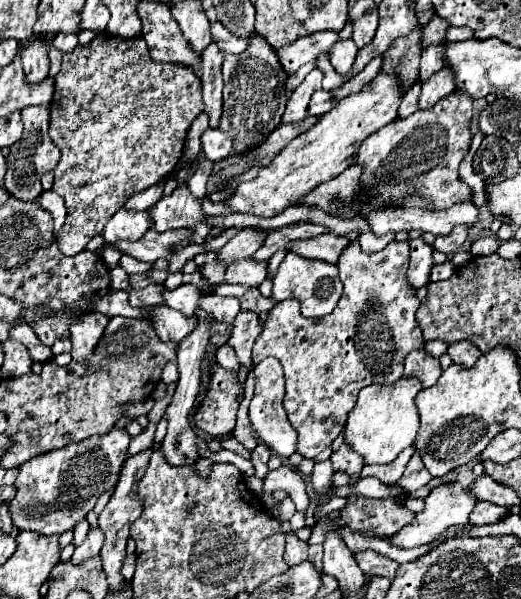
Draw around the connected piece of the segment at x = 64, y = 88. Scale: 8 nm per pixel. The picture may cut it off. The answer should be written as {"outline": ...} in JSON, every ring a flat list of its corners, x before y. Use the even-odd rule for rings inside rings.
{"outline":[[98,34,90,44,78,46,62,56,62,68,56,74,54,98,50,102,50,138,62,154,52,172,52,190,66,200,68,210,66,222,56,238,62,254,74,256,82,252,90,238,102,234,112,212,128,196,158,184,176,170,184,154,188,128,200,112,204,112,202,82,194,68,152,60,142,36,118,40,116,36]]}

